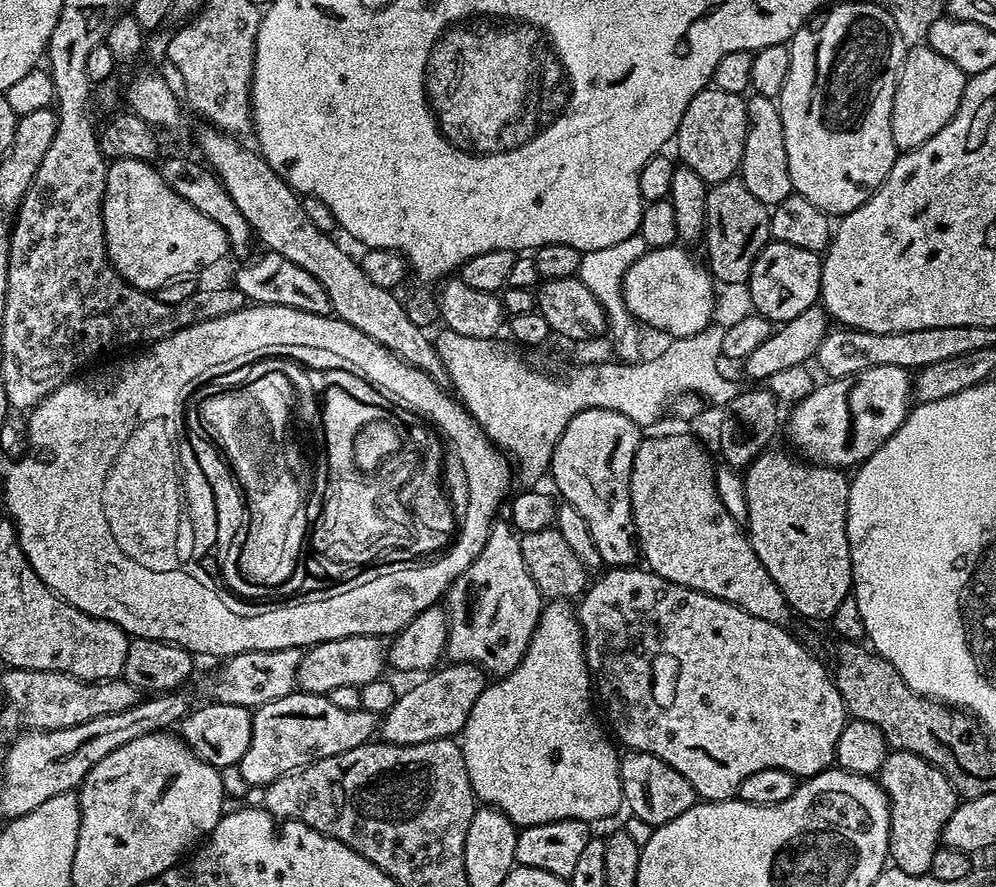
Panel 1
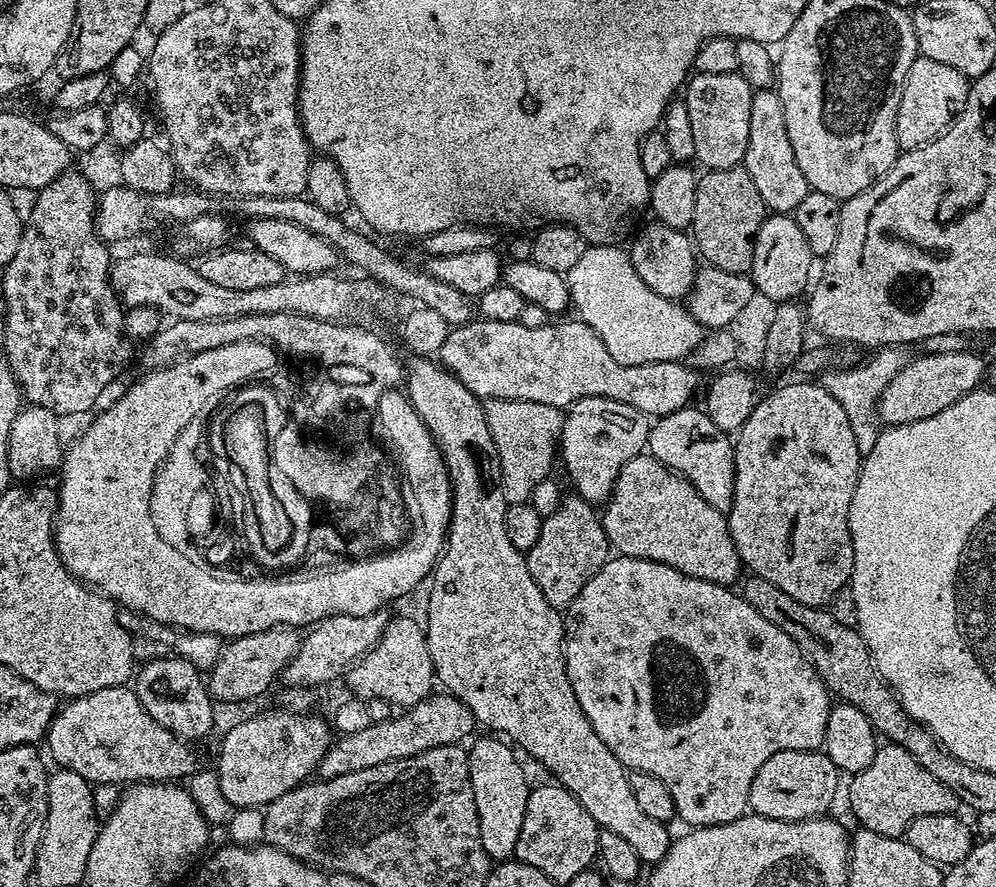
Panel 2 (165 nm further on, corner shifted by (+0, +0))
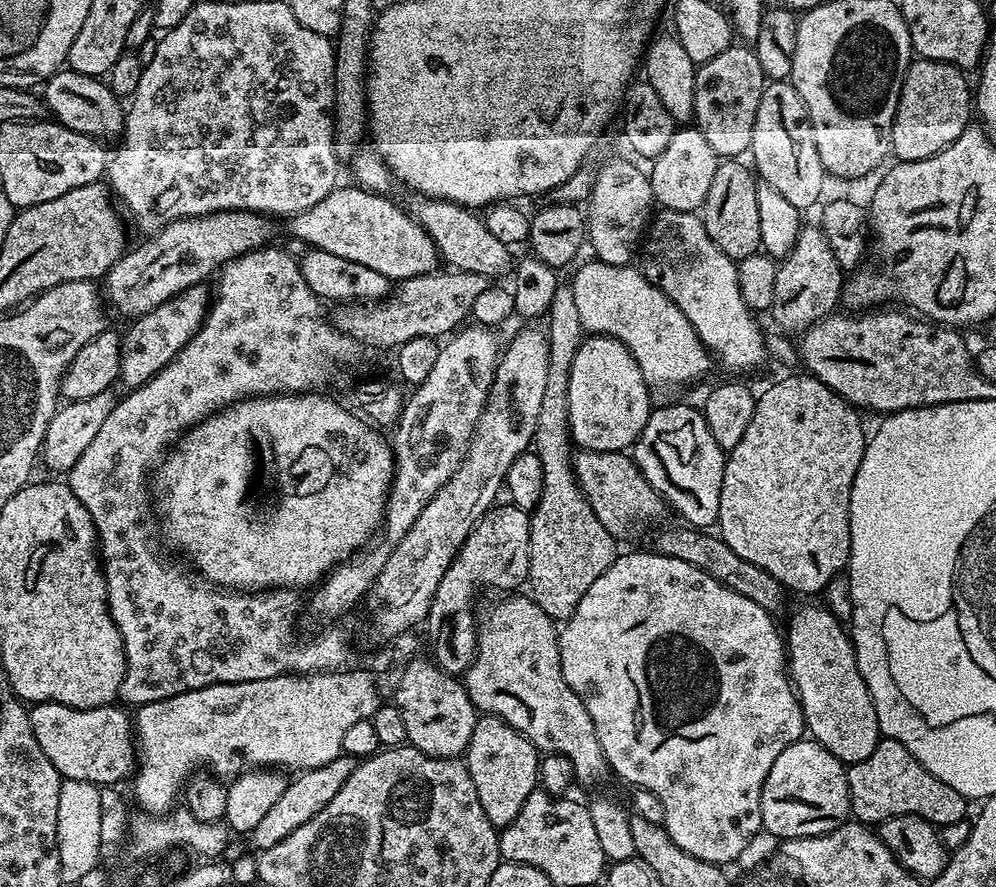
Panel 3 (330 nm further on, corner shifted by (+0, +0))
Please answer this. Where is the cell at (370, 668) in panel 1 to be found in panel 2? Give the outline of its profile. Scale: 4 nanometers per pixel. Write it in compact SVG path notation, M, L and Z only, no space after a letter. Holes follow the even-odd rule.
M408 616L389 619L384 634L373 648L369 648L346 673L348 688L353 697L365 702L386 698L400 710L407 710L433 695L436 671L430 658L425 629Z

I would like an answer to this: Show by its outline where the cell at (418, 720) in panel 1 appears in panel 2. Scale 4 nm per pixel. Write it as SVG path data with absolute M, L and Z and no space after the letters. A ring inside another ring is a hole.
M433 694L412 708L393 714L386 722L372 723L366 726L366 730L358 730L355 734L337 735L326 750L318 772L323 779L329 780L342 774L354 774L354 770L370 770L370 766L382 766L382 762L387 760L401 760L407 756L422 754L422 750L460 744L473 735L472 728L476 727L477 722L472 711L458 697Z

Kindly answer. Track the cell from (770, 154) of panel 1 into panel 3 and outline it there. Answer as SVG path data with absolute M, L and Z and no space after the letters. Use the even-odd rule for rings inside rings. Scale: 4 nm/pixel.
M774 80L764 85L764 93L758 102L758 114L754 114L751 156L755 175L763 183L774 186L774 190L778 190L790 206L807 210L811 204L821 203L826 173L814 146L806 106L796 87L788 80Z

